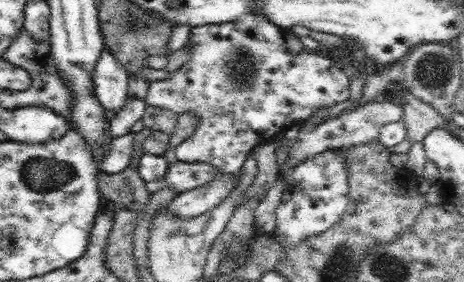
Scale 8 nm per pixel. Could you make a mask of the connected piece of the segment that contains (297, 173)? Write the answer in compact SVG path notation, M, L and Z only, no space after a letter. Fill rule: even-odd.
M323 151L293 168L292 175L287 178L287 185L283 191L281 204L276 209L277 220L274 236L285 244L297 245L313 235L321 235L329 227L336 224L347 211L350 194L349 177L347 176L347 166L344 157L336 151Z

